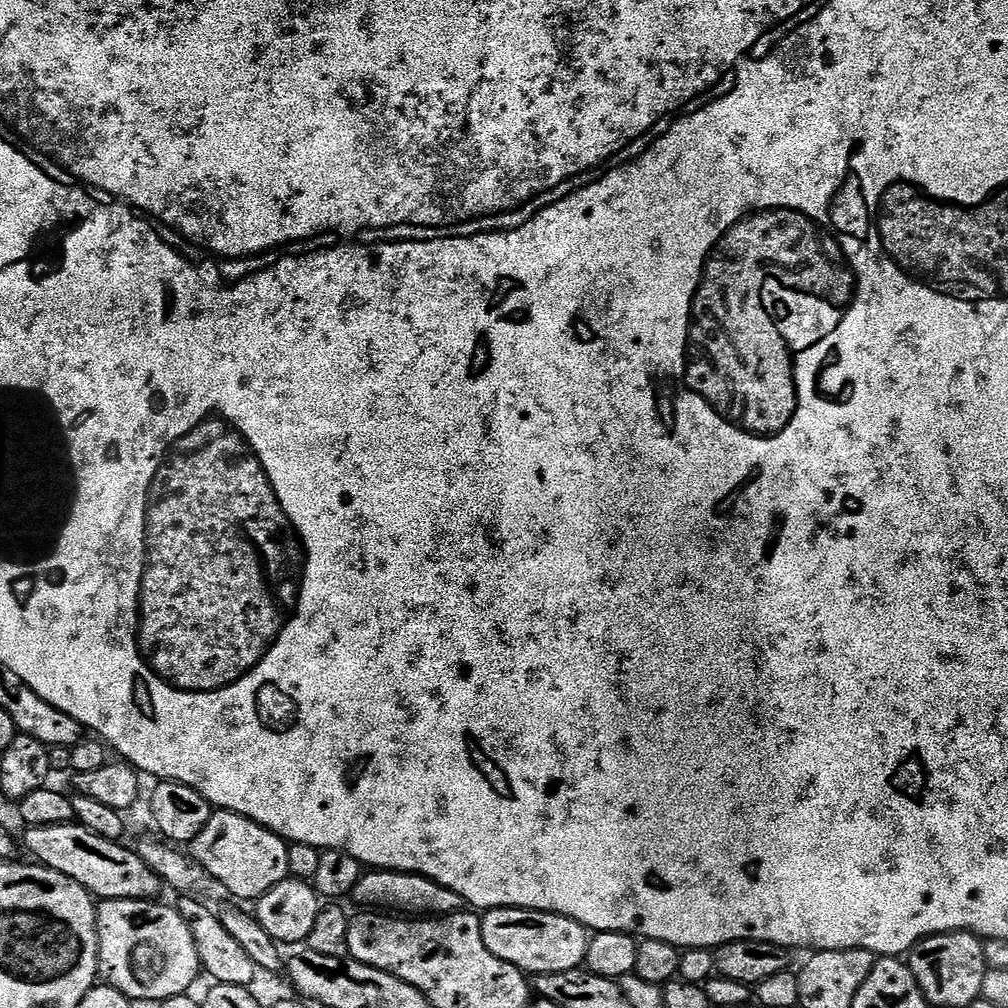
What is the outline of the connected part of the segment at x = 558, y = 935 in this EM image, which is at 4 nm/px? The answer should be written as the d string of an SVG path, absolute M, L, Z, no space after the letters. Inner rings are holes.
M489 908L480 916L480 925L486 950L525 974L565 972L584 964L590 932L569 916L525 908Z

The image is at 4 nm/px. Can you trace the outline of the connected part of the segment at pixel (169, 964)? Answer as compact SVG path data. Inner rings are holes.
M100 900L96 906L96 929L98 930L99 979L114 990L126 994L129 1000L169 1000L183 996L199 976L202 976L200 955L192 937L192 927L168 904L155 900Z

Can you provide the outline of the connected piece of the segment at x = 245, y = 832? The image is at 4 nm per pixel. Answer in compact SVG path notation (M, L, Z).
M213 811L210 822L202 826L202 834L194 838L190 845L190 856L197 864L203 867L224 887L225 893L229 897L237 896L237 901L249 900L255 902L261 896L266 895L274 886L278 886L283 880L289 879L288 871L288 841L284 840L278 834L266 830L258 822L246 818L242 814L233 812Z

